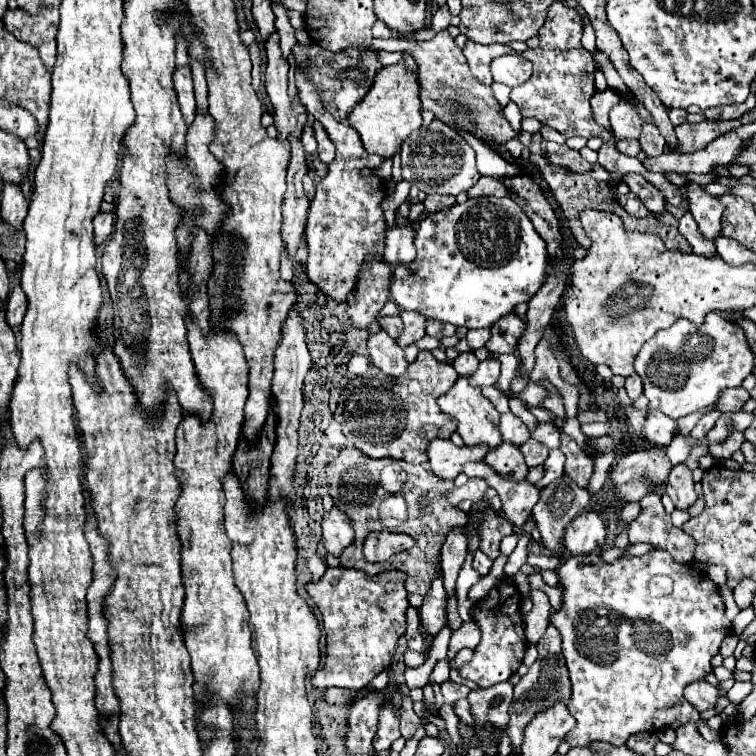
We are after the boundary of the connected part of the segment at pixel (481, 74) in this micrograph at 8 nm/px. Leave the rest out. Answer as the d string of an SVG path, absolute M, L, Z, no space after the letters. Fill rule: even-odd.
M467 40L465 48L463 48L463 54L465 54L467 62L469 62L469 68L471 68L473 76L475 76L481 84L485 84L485 86L491 86L491 84L493 84L493 76L491 76L491 72L489 72L489 64L491 64L495 58L499 58L499 56L503 56L503 54L507 54L507 52L509 52L509 50L507 50L507 46L503 46L503 44L483 46L483 44L477 44L477 42L471 42L471 40Z

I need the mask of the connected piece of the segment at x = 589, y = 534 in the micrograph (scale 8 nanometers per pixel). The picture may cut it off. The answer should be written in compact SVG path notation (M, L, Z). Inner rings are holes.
M583 512L571 520L563 536L567 554L589 554L603 546L607 536L605 524L597 512Z

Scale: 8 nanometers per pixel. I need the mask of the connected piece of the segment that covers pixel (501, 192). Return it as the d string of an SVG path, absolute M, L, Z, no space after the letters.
M481 176L473 188L469 188L469 198L473 196L509 196L507 186L501 180Z

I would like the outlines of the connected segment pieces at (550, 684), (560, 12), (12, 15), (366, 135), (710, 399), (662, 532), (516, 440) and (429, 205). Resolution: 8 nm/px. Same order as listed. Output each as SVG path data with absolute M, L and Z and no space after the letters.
M549 624L547 632L543 634L543 638L537 644L537 650L539 650L539 656L529 666L529 672L517 682L515 698L513 698L513 704L509 706L511 722L507 726L507 734L509 734L515 748L521 746L523 728L529 720L533 720L535 714L539 714L539 712L543 712L543 710L547 710L547 708L551 708L559 702L567 706L569 700L571 700L571 680L569 680L569 672L567 672L567 666L565 666L565 658L561 654L561 636L559 636L557 628L553 628Z
M553 2L549 6L545 24L539 28L539 38L541 38L539 48L521 52L525 60L533 62L535 74L531 74L531 78L525 84L511 90L511 100L519 106L523 116L533 116L543 124L557 128L565 138L597 136L603 142L609 142L613 138L613 130L599 126L589 106L589 98L595 92L595 82L593 82L595 62L591 52L583 48L581 34L583 34L581 14L565 6L563 2Z
M43 6L41 16L29 16L19 8L7 10L3 16L5 28L17 40L33 44L49 68L55 64L57 58L57 48L55 48L57 20L59 20L57 8L49 8L49 6Z
M403 62L383 66L375 74L371 90L361 104L349 114L349 124L359 132L363 148L371 154L391 158L399 152L401 142L421 126L421 100L419 100L419 76Z
M709 312L701 326L677 320L671 328L659 330L649 338L635 358L635 370L645 384L643 394L649 398L647 412L661 410L677 420L715 404L721 390L741 386L745 376L753 372L753 358L755 354L745 340L745 332L719 312Z
M647 492L639 504L639 516L627 526L629 544L645 542L655 546L655 550L669 552L679 564L691 562L695 554L695 540L671 524L671 516L665 512L661 496L657 492Z
M511 412L501 414L499 430L501 430L501 434L503 434L503 440L513 442L513 444L523 444L523 442L531 436L529 430L527 430L527 426L521 422L521 418L517 418L517 416L511 414Z
M431 194L423 200L423 206L427 212L439 212L443 208L449 208L455 204L455 196L439 196L439 194Z

